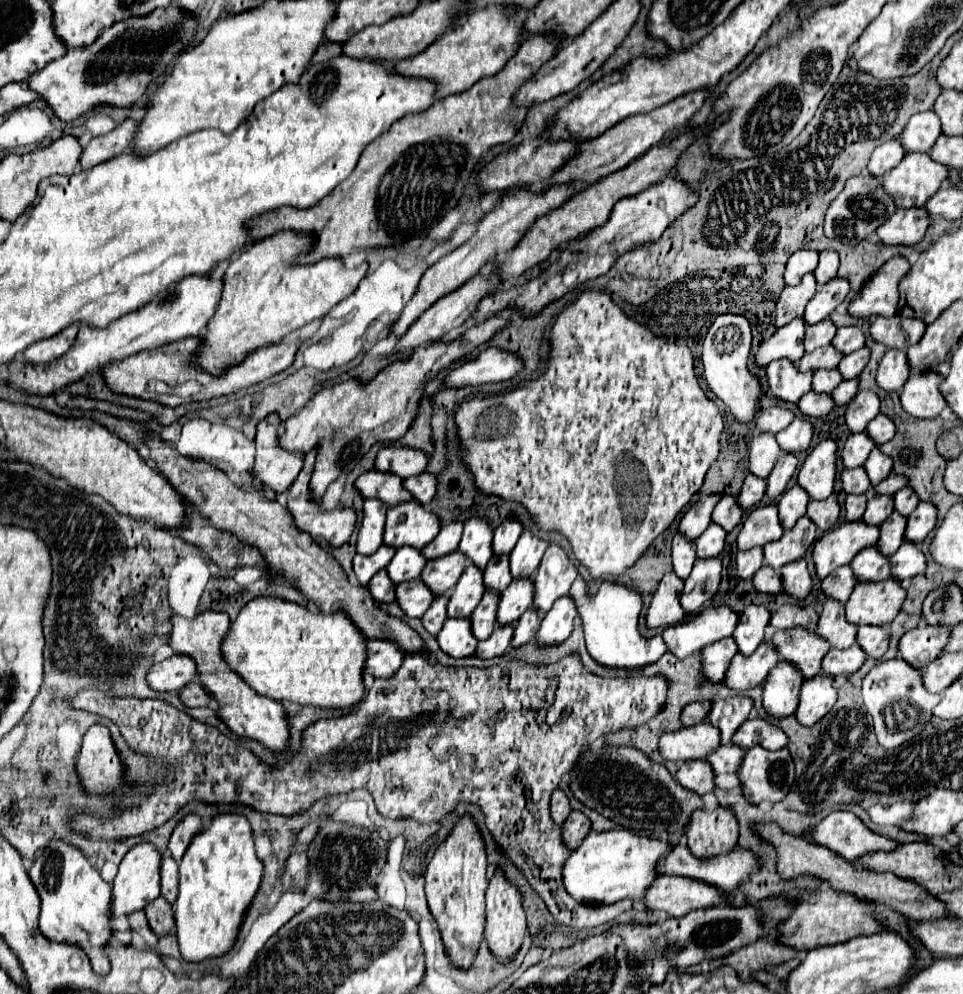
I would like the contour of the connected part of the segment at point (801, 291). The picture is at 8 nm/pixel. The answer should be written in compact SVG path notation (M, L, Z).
M807 274L797 286L785 286L777 298L775 306L775 328L789 324L793 318L803 316L807 302L813 298L817 290L813 274Z

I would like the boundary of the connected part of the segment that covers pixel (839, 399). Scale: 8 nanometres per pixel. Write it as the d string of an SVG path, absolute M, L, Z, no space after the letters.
M855 378L855 380L841 382L841 384L831 392L835 406L845 406L845 404L849 404L849 400L853 400L855 394L857 394L857 378Z

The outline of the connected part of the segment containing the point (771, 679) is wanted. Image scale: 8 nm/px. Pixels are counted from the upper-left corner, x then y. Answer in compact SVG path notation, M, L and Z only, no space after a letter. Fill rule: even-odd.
M777 662L769 672L763 686L763 708L773 718L791 716L797 710L799 690L803 678L801 672L785 662Z

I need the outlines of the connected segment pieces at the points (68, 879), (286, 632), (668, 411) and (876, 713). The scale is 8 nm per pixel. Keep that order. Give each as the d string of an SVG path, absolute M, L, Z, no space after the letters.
M51 840L51 844L39 852L35 864L29 870L29 878L41 896L41 934L53 942L81 944L89 952L93 972L107 976L109 960L105 956L105 944L113 938L111 928L111 886L101 880L99 872L83 856L81 850L61 842Z
M255 598L245 604L223 640L223 660L257 694L277 702L295 702L315 708L349 708L363 698L365 638L345 612L311 614L307 608L279 598Z
M587 290L583 292L573 304L569 304L555 320L549 336L549 364L547 372L521 388L515 388L501 396L487 396L487 398L473 398L459 406L453 420L457 426L457 440L461 450L461 462L471 472L473 482L479 492L489 496L499 496L503 500L519 502L531 514L539 530L561 532L571 548L575 558L591 572L591 578L603 576L621 576L629 566L633 566L649 548L649 544L663 534L675 516L685 508L691 496L701 488L703 478L709 466L719 456L719 436L723 432L723 416L713 400L707 398L693 368L693 354L687 346L671 344L659 336L655 336L645 326L629 320L623 310L603 292Z
M901 658L879 662L863 678L863 702L873 718L877 740L885 750L893 750L903 742L907 742L909 738L917 736L923 730L923 726L933 718L931 710L939 704L939 700L941 700L939 694L931 694L925 690L921 672L913 670Z

